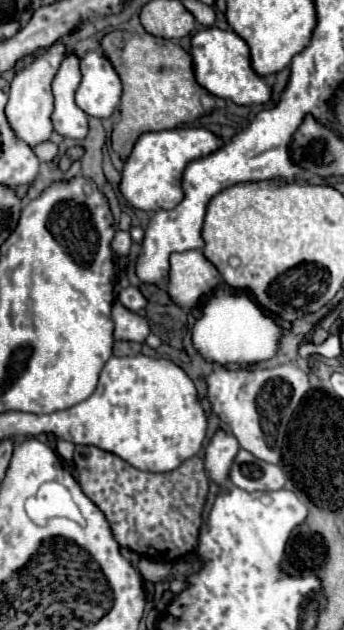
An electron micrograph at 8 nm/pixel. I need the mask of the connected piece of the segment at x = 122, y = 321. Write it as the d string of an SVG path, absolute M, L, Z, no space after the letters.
M119 301L113 305L113 337L117 341L137 341L143 343L145 337L149 335L149 325L145 317L139 317L137 313L127 311Z

